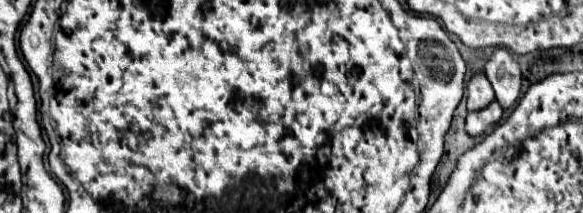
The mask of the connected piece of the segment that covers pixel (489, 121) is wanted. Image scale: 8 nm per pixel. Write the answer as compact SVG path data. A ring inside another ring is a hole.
M493 99L487 107L483 107L479 111L471 111L467 115L467 125L465 127L467 127L469 135L481 135L489 127L493 127L501 119L501 115L503 115L503 109L501 109L499 101Z

